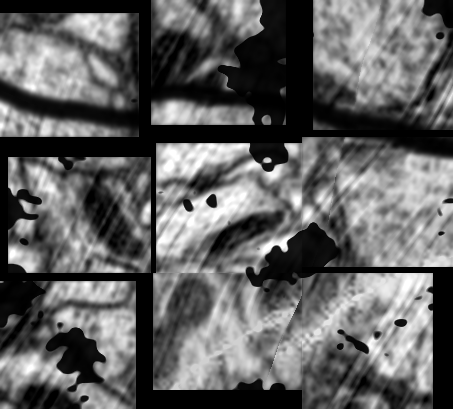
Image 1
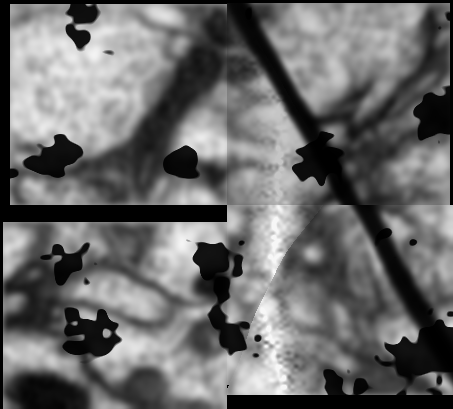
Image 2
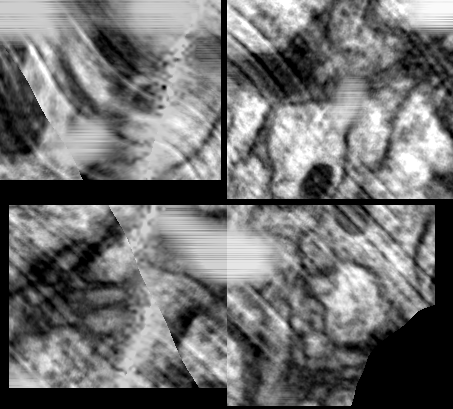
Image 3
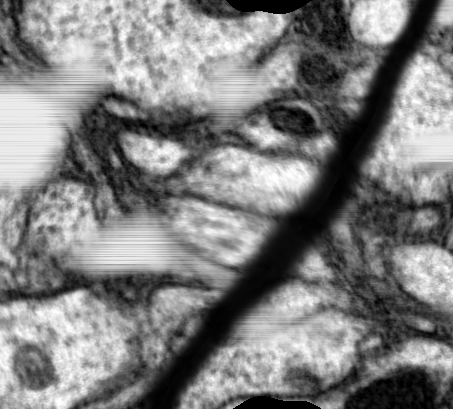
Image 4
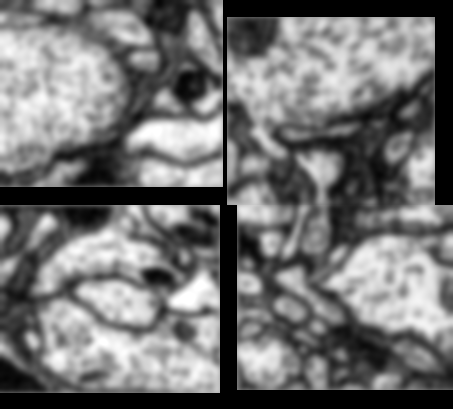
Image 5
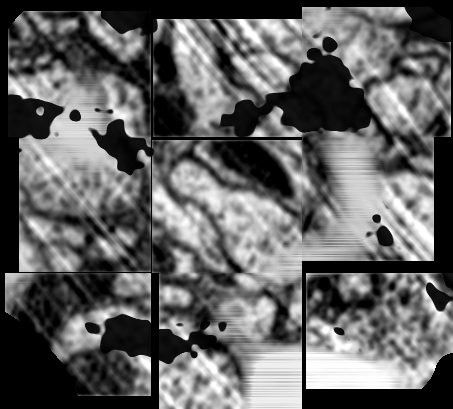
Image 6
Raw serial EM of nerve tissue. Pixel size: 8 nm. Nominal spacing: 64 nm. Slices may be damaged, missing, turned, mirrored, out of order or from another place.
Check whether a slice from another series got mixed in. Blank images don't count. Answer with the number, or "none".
none

